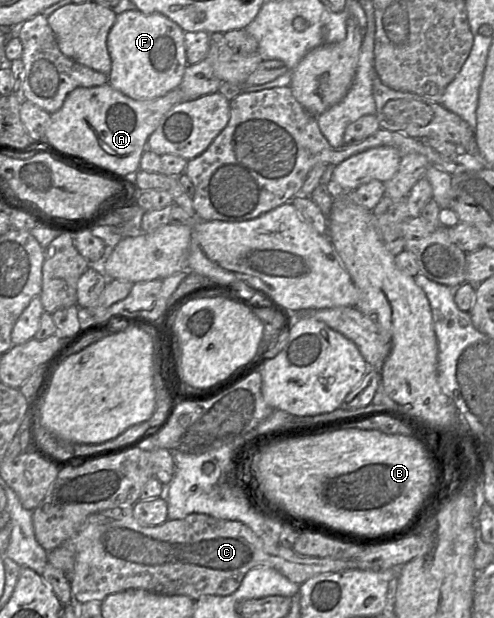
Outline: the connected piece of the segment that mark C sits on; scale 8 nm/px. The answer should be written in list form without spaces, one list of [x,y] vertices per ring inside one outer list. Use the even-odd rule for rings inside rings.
[[[133,506],[117,507],[90,515],[80,530],[62,546],[75,553],[75,567],[69,575],[73,602],[103,601],[108,595],[130,589],[143,589],[164,595],[185,595],[193,600],[204,595],[227,596],[240,586],[246,573],[255,567],[270,567],[291,582],[303,582],[325,573],[358,569],[356,560],[336,560],[301,556],[293,549],[267,545],[240,521],[193,513],[183,519],[167,520],[158,526],[144,526],[133,515]]]

